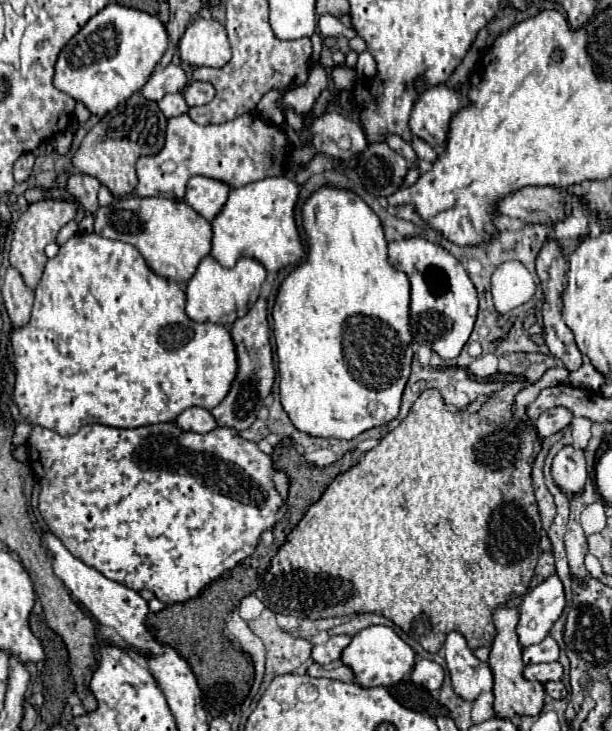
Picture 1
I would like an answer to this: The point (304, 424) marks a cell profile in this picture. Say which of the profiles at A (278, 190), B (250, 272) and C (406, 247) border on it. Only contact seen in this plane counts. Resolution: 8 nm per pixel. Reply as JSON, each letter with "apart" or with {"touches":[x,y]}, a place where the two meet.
{"A":{"touches":[301,261]},"B":"apart","C":{"touches":[410,291]}}

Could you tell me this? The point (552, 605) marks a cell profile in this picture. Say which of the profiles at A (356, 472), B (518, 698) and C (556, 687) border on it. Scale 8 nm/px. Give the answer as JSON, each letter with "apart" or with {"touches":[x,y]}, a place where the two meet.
{"A":{"touches":[527,589]},"B":{"touches":[515,629]},"C":"apart"}

